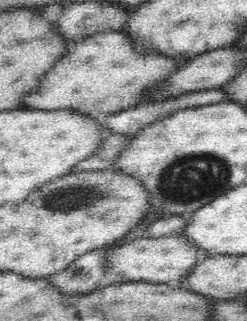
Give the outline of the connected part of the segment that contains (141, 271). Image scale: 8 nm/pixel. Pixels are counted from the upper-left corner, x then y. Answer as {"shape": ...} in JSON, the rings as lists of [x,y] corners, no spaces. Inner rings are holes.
{"shape":[[[164,236],[159,238],[142,237],[132,239],[120,246],[114,246],[107,254],[107,263],[124,281],[154,282],[168,284],[171,288],[180,287],[180,281],[192,273],[192,269],[206,259],[208,255],[184,236]]]}

